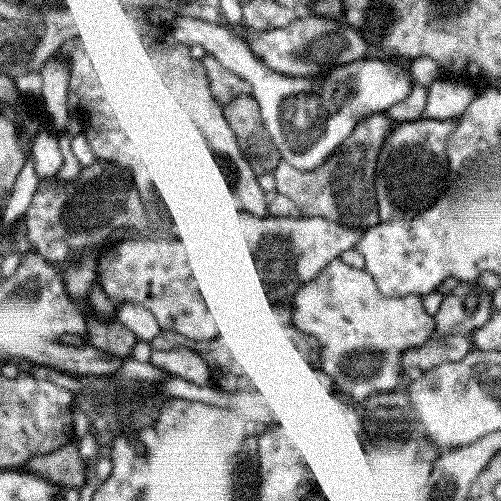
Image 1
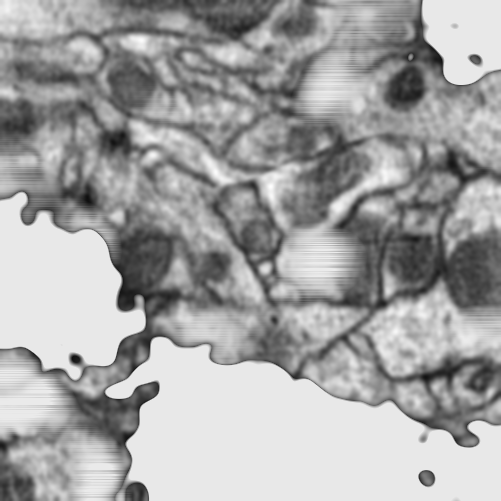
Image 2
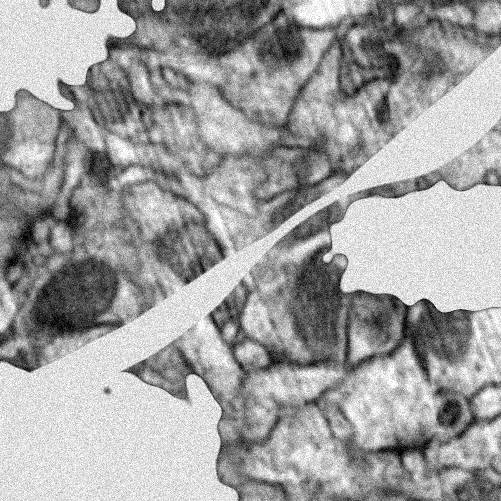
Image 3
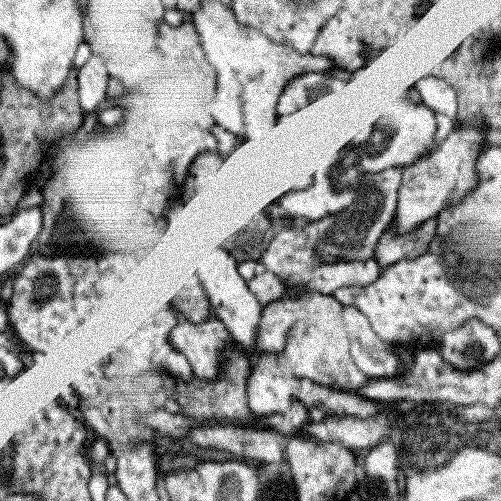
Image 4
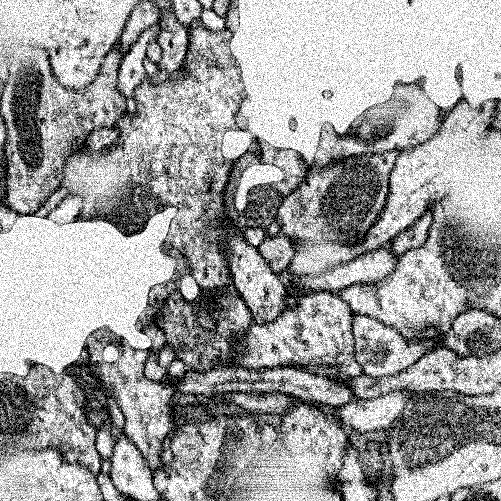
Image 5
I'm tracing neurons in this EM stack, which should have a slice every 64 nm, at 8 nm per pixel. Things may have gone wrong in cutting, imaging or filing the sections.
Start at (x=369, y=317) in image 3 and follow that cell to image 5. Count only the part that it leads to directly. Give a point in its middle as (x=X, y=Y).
(x=415, y=237)

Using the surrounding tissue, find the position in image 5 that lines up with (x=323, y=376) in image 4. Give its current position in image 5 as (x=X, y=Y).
(x=327, y=371)

